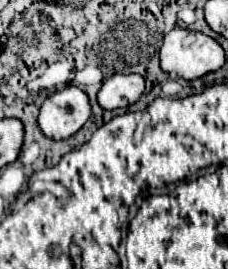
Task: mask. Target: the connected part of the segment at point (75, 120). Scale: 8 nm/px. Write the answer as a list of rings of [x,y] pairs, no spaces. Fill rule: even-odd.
[[[67,86],[49,96],[39,112],[39,128],[45,136],[63,140],[73,136],[91,116],[87,94],[77,86]]]

